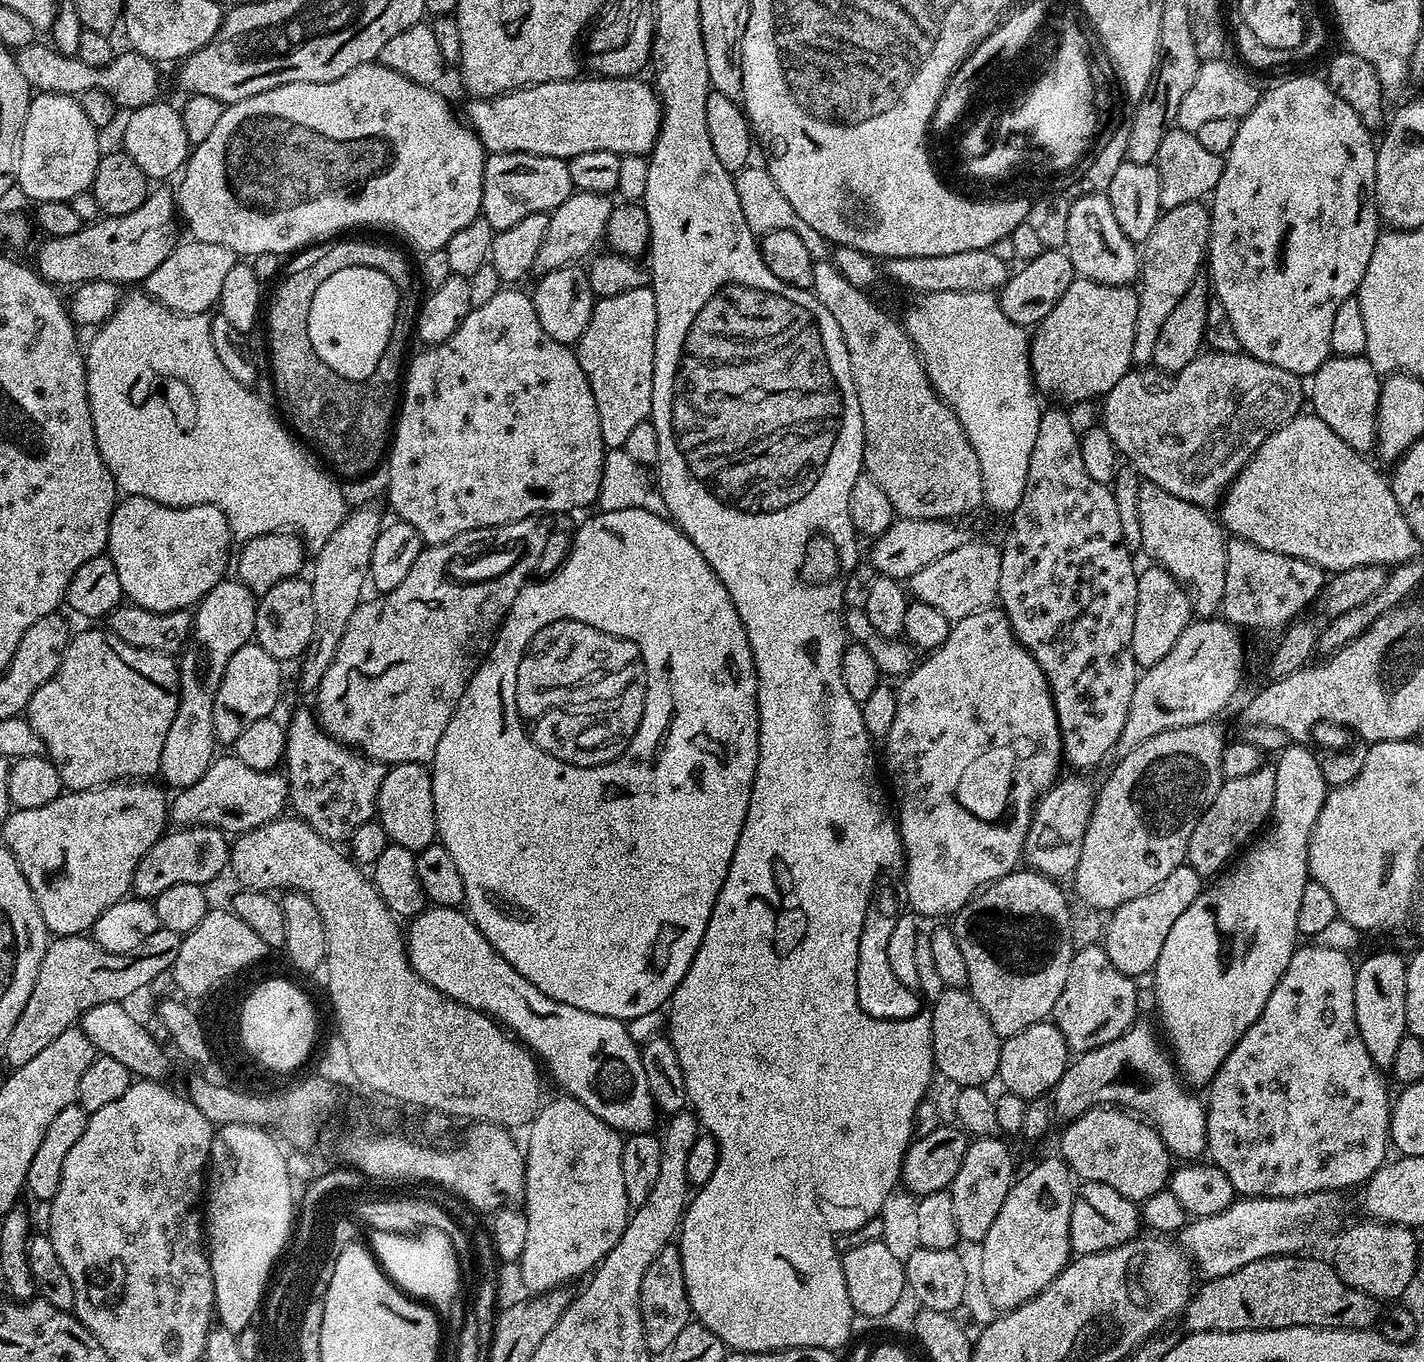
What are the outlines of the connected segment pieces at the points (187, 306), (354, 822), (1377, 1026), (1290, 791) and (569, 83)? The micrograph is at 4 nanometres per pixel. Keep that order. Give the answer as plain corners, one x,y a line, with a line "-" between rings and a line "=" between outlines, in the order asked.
189,239
188,244
177,243
176,249
142,281
142,288
152,299
166,306
171,312
180,312
184,316
199,316
207,313
207,308
217,307
222,294
222,282
226,273
234,270
238,257
234,250
226,246
218,246
214,242
202,242
=
311,707
298,709
286,720
286,731
288,741
284,764
288,768
286,779
290,808
326,839
347,841
362,822
376,816
376,795
382,786
385,765
325,734
=
1376,952
1359,961
1354,978
1354,1006
1356,1025
1366,1042
1366,1050
1376,1067
1391,1069
1398,1042
1407,1033
1406,1026
1406,970
1405,957
1396,952
=
1300,742
1293,743
1279,753
1277,760
1280,761
1275,761
1274,806
1262,835
1255,841
1256,848
1249,847
1227,869
1226,874
1212,882
1217,884
1209,888
1207,885
1201,890
1190,910
1185,910
1178,922
1174,922
1162,946
1162,954
1158,954
1154,969
1156,1012
1160,1015
1158,1028
1185,1085
1211,1085
1230,1050
1234,1050
1242,1034
1246,1034
1246,1030
1258,1022
1258,1014
1262,1014
1266,1002
1270,1002
1274,986
1278,986
1286,966
1290,966
1290,958
1296,953
1298,906
1302,903
1302,890
1306,890
1310,882
1308,836
1322,810
1322,802
1330,791
1322,778
1317,753
1304,747
1308,746
=
591,78
592,80
555,80
534,84
506,92
491,98
472,98
467,102
467,123
480,139
485,153
525,152
553,156
569,161
578,154
590,154
594,150
615,152
617,156
647,157
660,133
662,105
651,83
643,84
640,78

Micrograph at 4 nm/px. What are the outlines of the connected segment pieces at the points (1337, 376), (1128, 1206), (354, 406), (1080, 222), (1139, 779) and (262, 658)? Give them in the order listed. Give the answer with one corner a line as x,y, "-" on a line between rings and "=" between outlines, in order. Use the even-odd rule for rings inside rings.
1329,355
1327,362
1310,377
1311,411
1355,452
1371,453
1376,443
1376,411
1381,383
1381,377
1365,355
=
1089,1180
1075,1189
1070,1210
1070,1246
1076,1256
1110,1250
1128,1240
1135,1240
1138,1236
1136,1227
1140,1228
1141,1224
1141,1209
1137,1201
1122,1198
1118,1190
=
348,238
329,243
325,252
318,253
309,264
294,269
288,277
285,275
275,285
277,288
272,292
272,301
269,304
267,301
266,304
268,360
272,363
272,384
280,399
279,411
287,427
305,445
313,444
342,475
364,476
379,460
381,463
385,459
390,444
390,433
394,428
394,417
402,396
400,383
406,368
404,351
408,348
408,339
413,339
414,336
418,308
408,298
401,299
396,311
396,327
370,378
347,380
342,378
342,374
334,374
334,370
330,370
322,358
318,358
308,333
308,311
310,302
314,302
318,286
322,286
330,274
346,270
355,264
382,270
382,274
386,274
390,282
396,284
396,291
401,294
407,294
411,290
412,276
414,280
413,265
412,268
408,265
407,258
394,245
375,244
372,240
344,239
=
1085,193
1071,203
1064,251
1081,279
1106,285
1131,285
1139,277
1137,245
1123,234
1107,193
=
1209,722
1195,724
1194,726
1182,726
1174,730
1166,730
1162,734
1154,734
1154,738
1146,738
1146,742
1142,742
1142,746
1134,746
1134,750
1130,750
1130,754
1119,757
1115,761
1117,764
1113,766
1112,773
1105,778
1104,785
1101,788
1099,785
1098,791
1095,793
1092,805
1092,820
1086,826
1086,834
1082,842
1082,858
1078,858
1078,866
1070,880
1070,883
1076,887
1075,899
1079,903
1087,904
1089,908
1097,910
1105,910
1104,908
1114,910
1150,890
1154,890
1170,875
1170,870
1174,870
1179,864
1185,863
1190,834
1194,834
1196,820
1200,817
1201,812
1204,812
1210,806
1210,802
1214,802
1222,783
1220,759
1224,753
1226,737
1224,737
1224,732
1218,725
1219,723
=
249,642
238,646
234,650
234,655
230,657
230,662
226,662
226,674
222,674
222,682
218,690
212,693
214,698
214,730
216,731
217,741
221,745
235,745
238,734
250,726
250,722
258,722
258,718
266,718
273,715
277,710
276,703
280,700
280,668
281,661
276,660
262,646
255,642

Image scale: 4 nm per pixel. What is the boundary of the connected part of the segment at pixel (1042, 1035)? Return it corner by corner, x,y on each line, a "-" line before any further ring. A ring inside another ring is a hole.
1043,1020
1034,1026
1026,1026
1026,1030
1018,1030
1018,1034
1001,1043
998,1075
1007,1091
1030,1101
1051,1093
1069,1063
1070,1049
1066,1046
1066,1038
1062,1038
1062,1030
1058,1030
1056,1024

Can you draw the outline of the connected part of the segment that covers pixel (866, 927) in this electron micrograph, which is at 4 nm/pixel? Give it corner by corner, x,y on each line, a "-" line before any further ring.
877,885
873,889
870,903
863,916
862,933
858,942
858,968
855,970
855,998
859,1009
878,1021
906,1021
914,1018
922,1010
921,997
915,989
907,987
898,979
889,962
889,942
894,934
894,926
902,914
902,902
894,889

